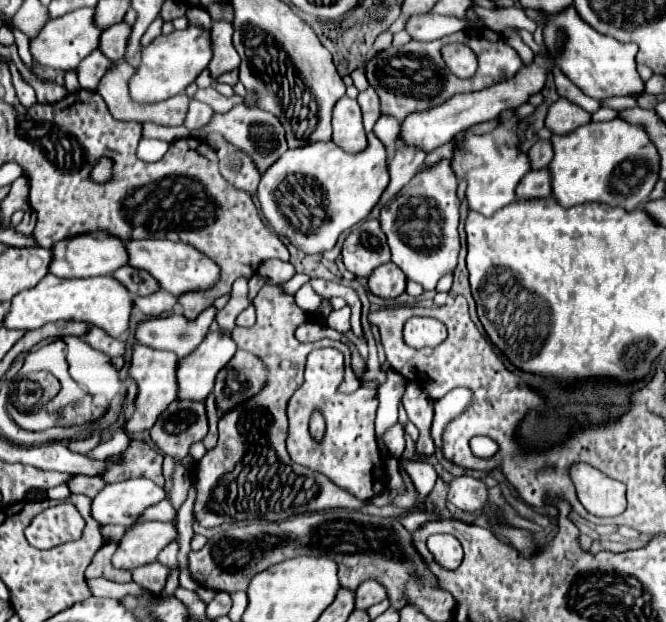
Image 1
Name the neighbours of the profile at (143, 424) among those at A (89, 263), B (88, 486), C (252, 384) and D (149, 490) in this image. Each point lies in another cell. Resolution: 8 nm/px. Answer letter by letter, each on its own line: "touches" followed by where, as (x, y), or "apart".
A: apart
B: apart
C: apart
D: apart

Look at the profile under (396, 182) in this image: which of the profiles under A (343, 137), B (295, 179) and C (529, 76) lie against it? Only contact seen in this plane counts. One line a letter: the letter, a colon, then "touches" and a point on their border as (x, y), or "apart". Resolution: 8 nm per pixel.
A: apart
B: touches (387, 182)
C: touches (412, 146)

